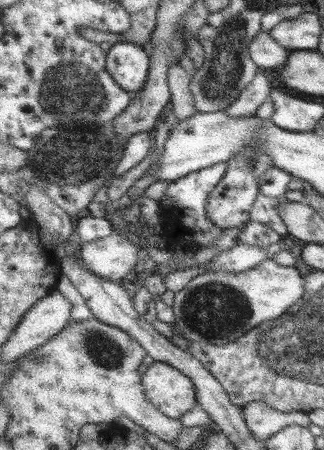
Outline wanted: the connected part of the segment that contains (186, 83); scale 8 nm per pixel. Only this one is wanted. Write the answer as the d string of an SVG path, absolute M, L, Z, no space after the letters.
M180 61L172 67L170 72L170 87L173 95L173 113L177 113L180 121L186 121L199 113L197 101L193 94L191 73L180 65Z

